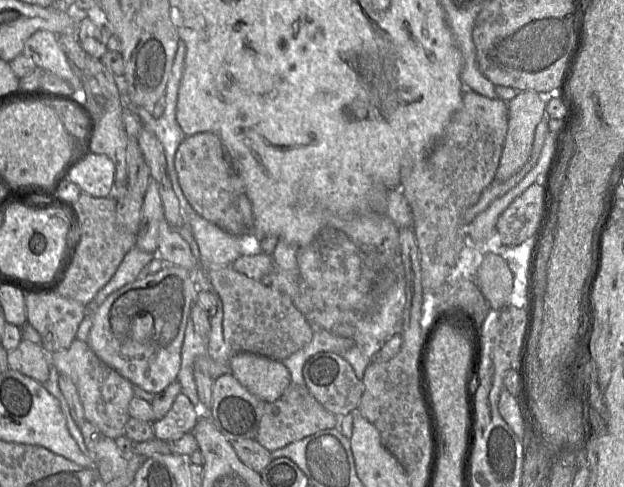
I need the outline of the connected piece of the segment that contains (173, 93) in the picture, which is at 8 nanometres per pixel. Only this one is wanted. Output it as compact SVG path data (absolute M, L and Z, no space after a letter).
M179 38L171 73L164 94L160 98L160 102L163 105L162 115L154 119L144 108L134 108L134 112L141 118L142 125L154 133L163 147L168 175L180 203L181 200L184 200L184 196L176 173L175 156L179 145L185 139L185 135L177 123L176 107L184 69L185 54L185 43Z

